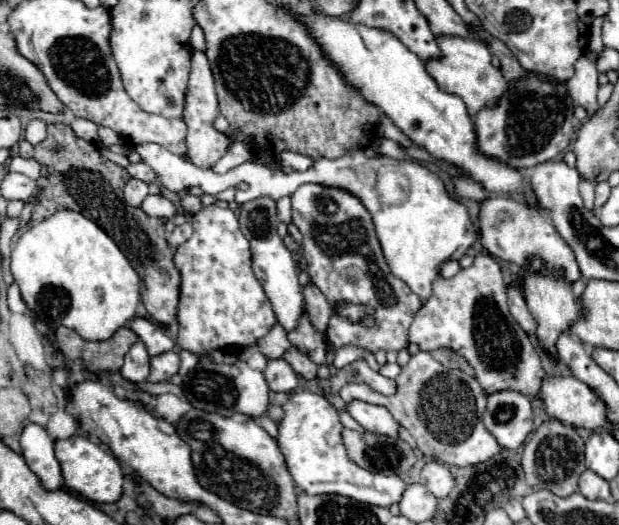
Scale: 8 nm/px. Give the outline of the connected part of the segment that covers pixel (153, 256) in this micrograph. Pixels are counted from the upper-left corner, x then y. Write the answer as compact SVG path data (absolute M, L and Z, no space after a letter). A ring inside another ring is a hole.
M67 125L47 127L47 139L35 147L35 159L49 167L49 183L33 199L35 207L31 219L41 221L65 207L79 211L97 223L117 243L117 247L141 275L141 299L147 313L155 321L169 325L177 315L179 273L173 265L173 251L165 241L165 229L151 227L151 219L145 219L145 215L141 217L141 213L137 213L135 207L129 207L123 199L123 183L129 179L129 173L113 161L105 159L97 145L79 139ZM59 147L63 147L63 151L57 151Z

